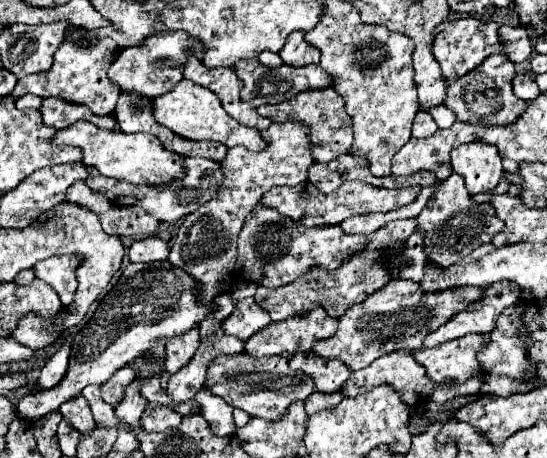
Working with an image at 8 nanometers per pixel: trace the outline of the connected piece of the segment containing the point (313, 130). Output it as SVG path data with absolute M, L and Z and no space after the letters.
M332 88L328 90L310 90L302 92L296 98L276 104L276 106L258 106L258 114L266 116L274 122L302 122L310 130L310 144L312 144L312 158L316 162L330 162L348 152L352 146L352 118L344 110L344 100Z

